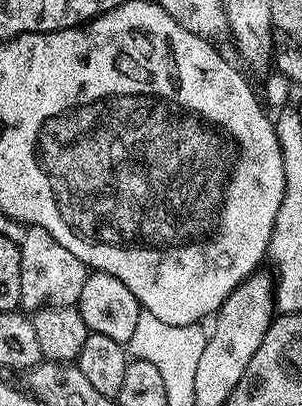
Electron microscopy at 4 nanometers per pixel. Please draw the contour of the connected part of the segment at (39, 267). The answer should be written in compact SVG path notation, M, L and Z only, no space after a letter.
M35 224L26 228L24 242L20 245L20 298L23 309L37 310L48 303L77 305L87 275L86 264L80 262L76 254L60 246L48 230Z

